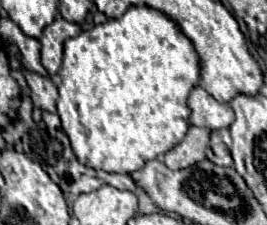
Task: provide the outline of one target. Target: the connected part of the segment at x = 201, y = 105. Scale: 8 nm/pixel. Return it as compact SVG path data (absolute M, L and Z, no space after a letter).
M196 87L188 97L188 107L192 111L190 123L206 129L224 129L230 127L234 121L234 111L230 105L216 101L210 93L202 87Z

